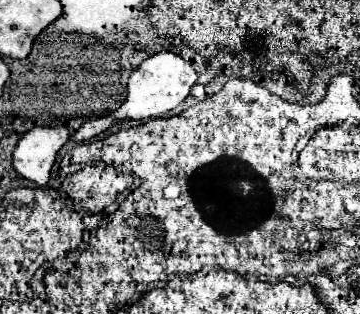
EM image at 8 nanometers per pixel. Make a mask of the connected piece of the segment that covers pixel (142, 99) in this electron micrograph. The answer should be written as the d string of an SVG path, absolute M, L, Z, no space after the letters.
M161 51L157 55L151 55L129 75L127 97L125 97L123 105L109 115L103 115L101 119L99 117L88 119L83 127L79 127L75 131L75 135L72 135L71 139L77 143L89 141L95 136L101 135L103 131L107 131L109 127L117 125L119 121L143 121L143 119L163 117L171 109L175 109L179 103L185 101L185 97L189 95L195 81L197 81L197 73L191 67L191 63L187 63L183 57L179 57L171 51Z

